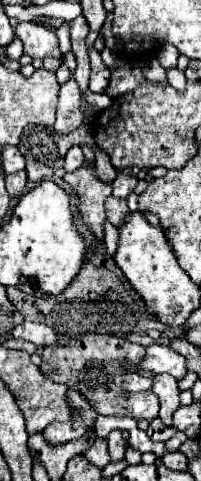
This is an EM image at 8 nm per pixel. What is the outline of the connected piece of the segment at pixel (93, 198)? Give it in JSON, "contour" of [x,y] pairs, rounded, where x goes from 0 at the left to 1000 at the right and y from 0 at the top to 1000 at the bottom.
{"contour":[[[418,337],[368,358],[328,358],[318,374],[398,407],[398,445],[408,445],[418,462],[478,486],[478,495],[507,499],[507,466],[527,457],[517,416],[557,403],[557,383],[498,374],[478,345],[448,337]]]}

